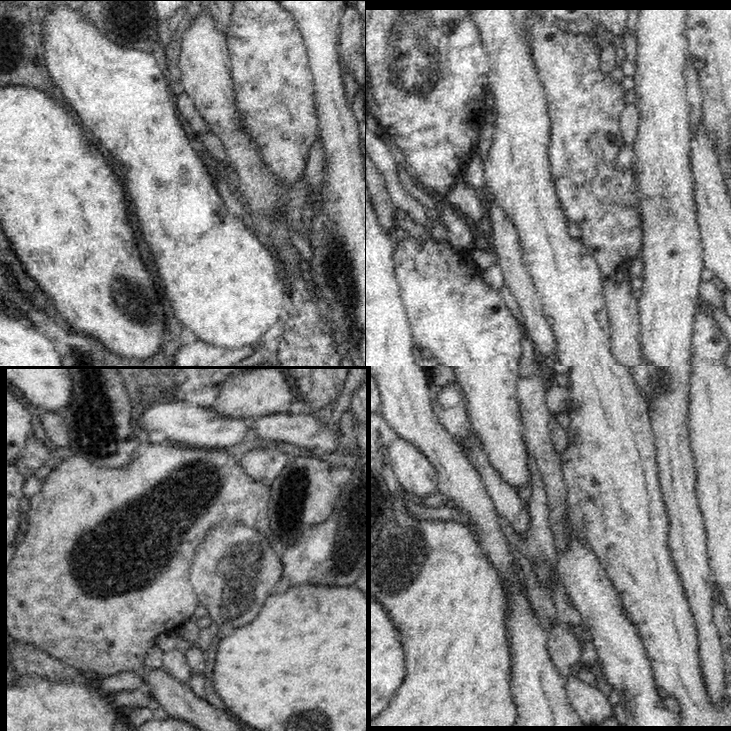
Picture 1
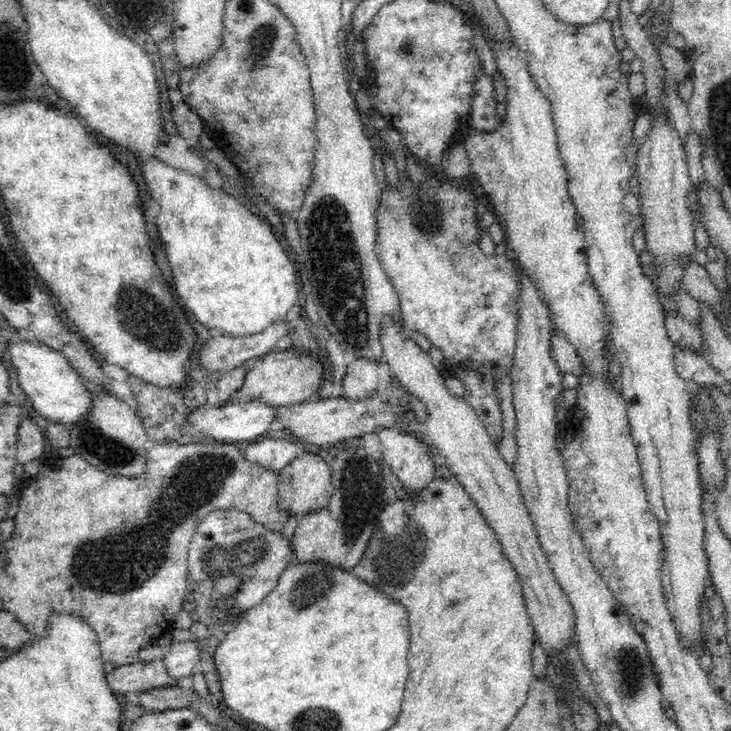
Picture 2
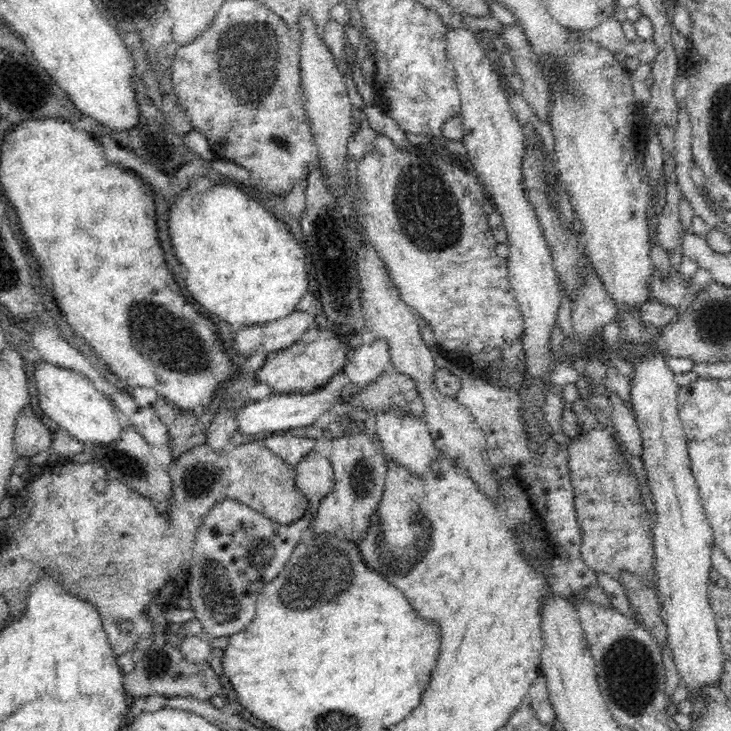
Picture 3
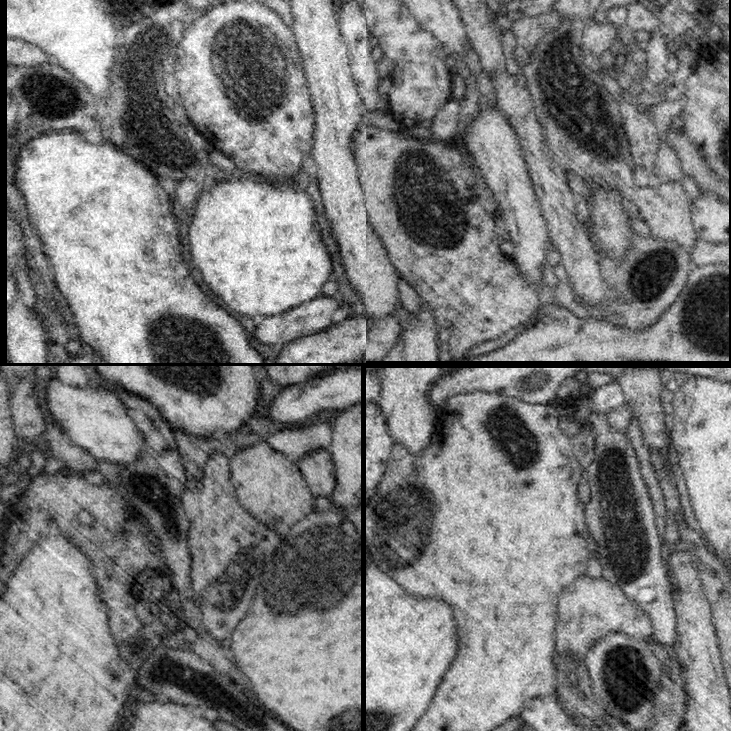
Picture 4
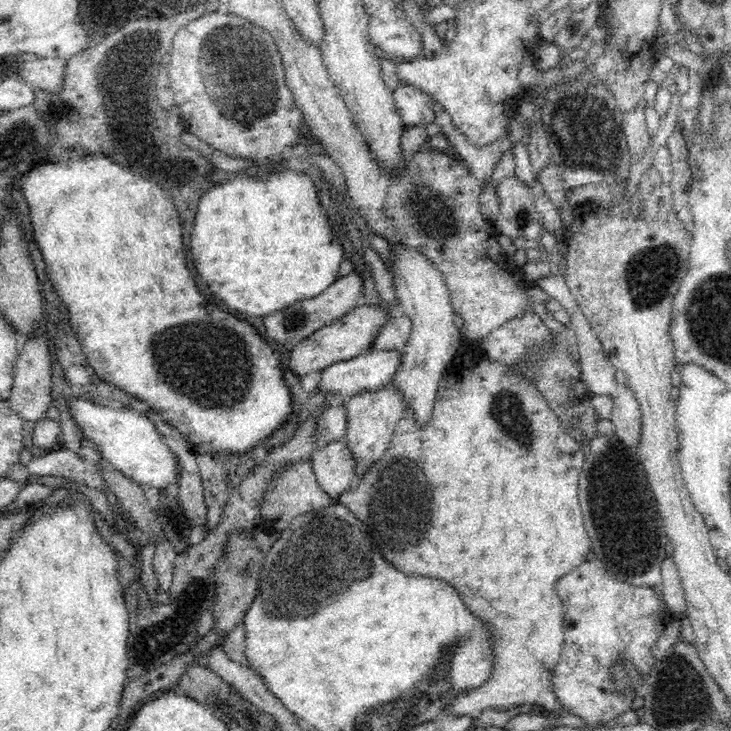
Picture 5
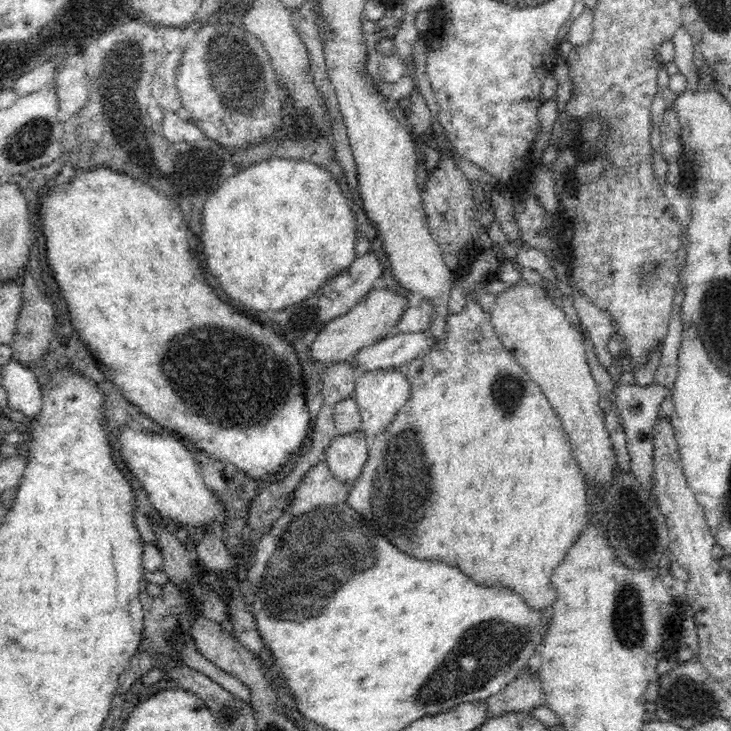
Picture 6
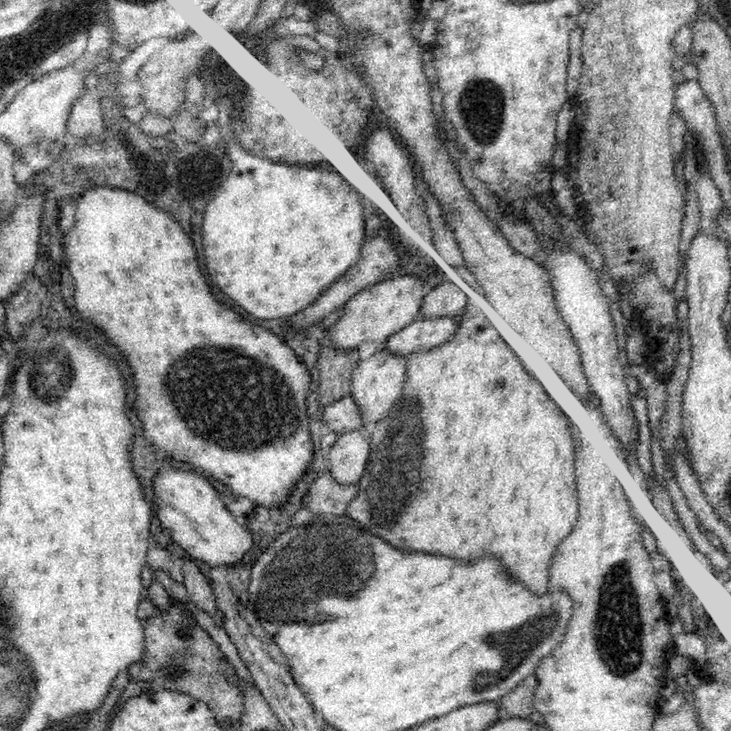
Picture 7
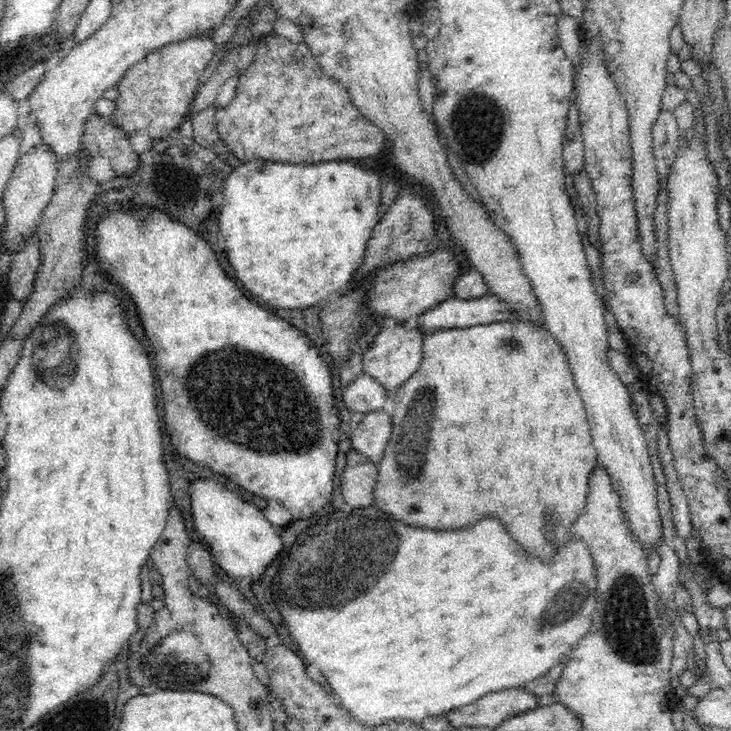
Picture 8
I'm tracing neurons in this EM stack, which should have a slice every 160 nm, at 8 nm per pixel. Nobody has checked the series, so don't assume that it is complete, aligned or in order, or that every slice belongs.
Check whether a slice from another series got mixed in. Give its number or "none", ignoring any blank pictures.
none

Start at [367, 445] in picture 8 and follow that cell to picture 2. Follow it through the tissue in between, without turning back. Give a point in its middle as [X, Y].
[306, 486]

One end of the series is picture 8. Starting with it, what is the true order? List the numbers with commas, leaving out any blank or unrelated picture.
8, 7, 6, 5, 4, 3, 2, 1

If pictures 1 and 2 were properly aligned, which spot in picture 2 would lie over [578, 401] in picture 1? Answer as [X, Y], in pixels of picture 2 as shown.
[573, 406]

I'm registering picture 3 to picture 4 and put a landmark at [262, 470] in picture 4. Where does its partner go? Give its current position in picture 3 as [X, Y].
[267, 470]

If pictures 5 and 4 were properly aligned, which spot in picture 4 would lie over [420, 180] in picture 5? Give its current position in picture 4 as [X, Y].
[418, 175]

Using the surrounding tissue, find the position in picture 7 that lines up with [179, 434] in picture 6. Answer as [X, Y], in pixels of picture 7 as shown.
[169, 443]

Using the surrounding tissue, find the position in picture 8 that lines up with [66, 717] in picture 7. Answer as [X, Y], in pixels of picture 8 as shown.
[70, 714]

